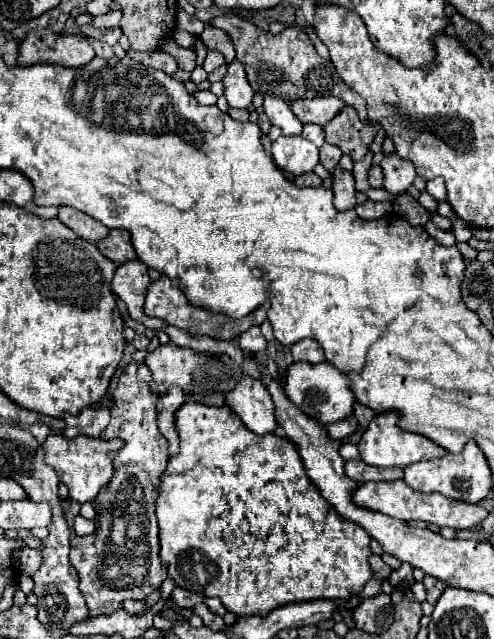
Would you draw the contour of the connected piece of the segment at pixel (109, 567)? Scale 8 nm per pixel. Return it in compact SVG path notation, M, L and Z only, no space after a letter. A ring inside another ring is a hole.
M131 361L119 377L113 393L111 421L101 437L119 437L125 445L113 461L115 475L111 483L95 497L95 533L71 541L71 565L79 573L89 617L111 615L127 599L145 599L167 579L167 567L159 559L155 499L159 495L159 475L167 467L169 443L157 429L157 395L149 389L149 383L151 371L145 363Z

